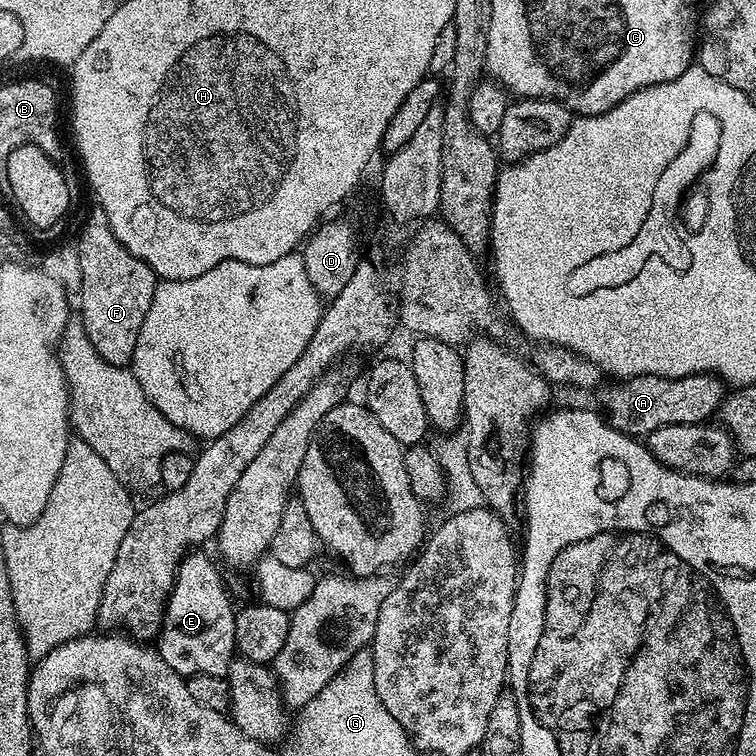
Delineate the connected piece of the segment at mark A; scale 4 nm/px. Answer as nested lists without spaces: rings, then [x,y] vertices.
[[[695,372],[693,376],[677,380],[668,380],[665,376],[629,376],[606,388],[599,393],[603,415],[613,428],[637,438],[646,438],[658,426],[711,421],[719,413],[726,395],[724,381],[711,372]]]

